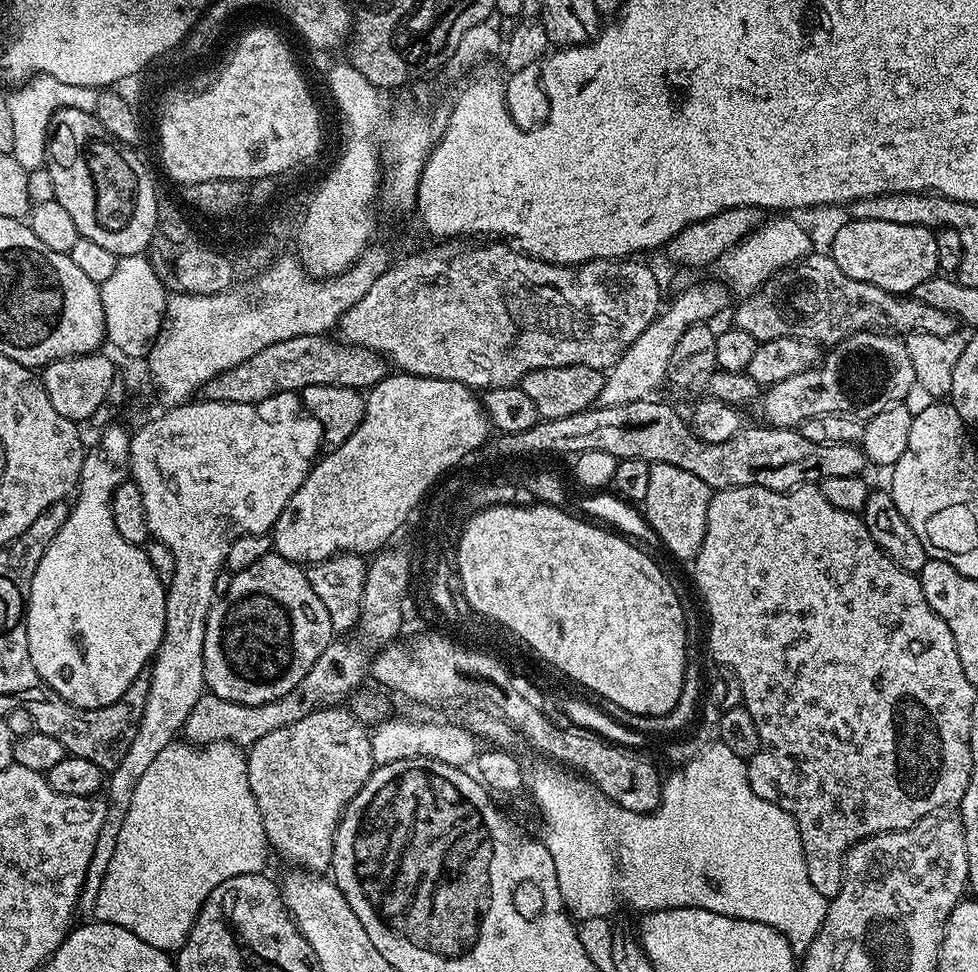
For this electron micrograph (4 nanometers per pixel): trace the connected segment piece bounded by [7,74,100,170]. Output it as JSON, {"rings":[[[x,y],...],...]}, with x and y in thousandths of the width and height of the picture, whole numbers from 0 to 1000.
{"rings":[[[34,77],[20,91],[20,95],[9,98],[8,109],[14,130],[14,154],[10,157],[27,174],[46,172],[49,158],[49,141],[53,130],[53,118],[64,111],[75,111],[97,116],[102,95],[88,88],[72,88],[72,84],[59,84],[54,78]]]}

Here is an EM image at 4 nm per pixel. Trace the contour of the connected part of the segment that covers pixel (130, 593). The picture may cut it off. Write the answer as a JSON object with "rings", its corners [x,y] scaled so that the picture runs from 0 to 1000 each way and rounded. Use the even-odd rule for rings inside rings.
{"rings":[[[119,434],[101,445],[102,454],[86,467],[80,505],[77,507],[67,541],[59,545],[55,558],[43,570],[39,586],[27,614],[27,641],[31,677],[42,701],[67,722],[81,728],[103,728],[121,722],[129,714],[133,702],[148,690],[166,660],[170,640],[170,603],[153,582],[150,567],[144,561],[129,558],[117,541],[115,509],[121,499],[133,490],[132,441]]]}

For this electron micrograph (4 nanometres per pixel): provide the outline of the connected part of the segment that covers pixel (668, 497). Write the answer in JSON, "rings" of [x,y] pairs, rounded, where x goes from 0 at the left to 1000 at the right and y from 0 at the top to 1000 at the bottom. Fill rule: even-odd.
{"rings":[[[669,477],[665,484],[665,501],[661,504],[656,527],[664,541],[670,545],[674,559],[679,559],[693,575],[708,578],[720,557],[726,515],[728,506],[718,492],[710,492],[710,488],[704,488],[702,484],[693,484],[693,479]]]}

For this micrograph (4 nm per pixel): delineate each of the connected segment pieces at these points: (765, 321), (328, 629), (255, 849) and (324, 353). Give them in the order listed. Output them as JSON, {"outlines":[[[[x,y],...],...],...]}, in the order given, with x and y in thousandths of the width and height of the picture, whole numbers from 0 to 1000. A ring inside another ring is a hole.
{"outlines":[[[[834,259],[827,260],[817,271],[803,277],[800,281],[794,281],[780,295],[764,303],[751,323],[749,334],[769,344],[774,353],[789,351],[791,348],[808,347],[839,356],[858,354],[859,351],[884,340],[907,340],[912,344],[938,342],[964,346],[979,342],[979,326],[974,322],[959,319],[959,315],[936,307],[921,307],[890,290],[877,290],[877,286],[869,286],[861,282],[857,270],[853,270],[850,261],[843,261],[843,263],[835,261]]],[[[275,570],[264,574],[260,582],[240,590],[235,607],[224,614],[213,629],[209,657],[209,703],[212,711],[228,720],[238,720],[252,726],[264,726],[297,714],[309,698],[325,681],[325,673],[339,662],[342,651],[337,632],[329,623],[325,611],[317,604],[314,587],[292,574]]],[[[223,761],[218,765],[201,767],[195,763],[177,763],[153,784],[153,789],[141,800],[141,809],[137,809],[137,821],[133,821],[133,829],[129,833],[129,842],[125,846],[125,854],[122,855],[120,870],[117,871],[117,881],[112,885],[111,894],[108,895],[107,905],[100,919],[96,942],[101,950],[125,953],[125,957],[133,957],[145,969],[149,969],[158,975],[169,977],[182,977],[190,969],[192,958],[198,953],[198,949],[204,939],[204,933],[211,928],[211,924],[227,907],[235,907],[235,903],[243,903],[247,899],[257,897],[270,897],[274,881],[276,882],[276,869],[270,851],[268,850],[268,837],[264,833],[264,825],[256,813],[256,800],[254,799],[254,780],[251,771],[244,765],[236,765],[233,761]]],[[[334,345],[306,346],[292,352],[282,352],[264,360],[258,368],[252,368],[243,377],[223,383],[207,400],[210,412],[226,412],[232,416],[269,417],[269,412],[286,407],[289,403],[306,404],[317,397],[350,397],[365,401],[379,401],[383,395],[398,386],[399,374],[390,363],[368,354],[335,350]]]]}

